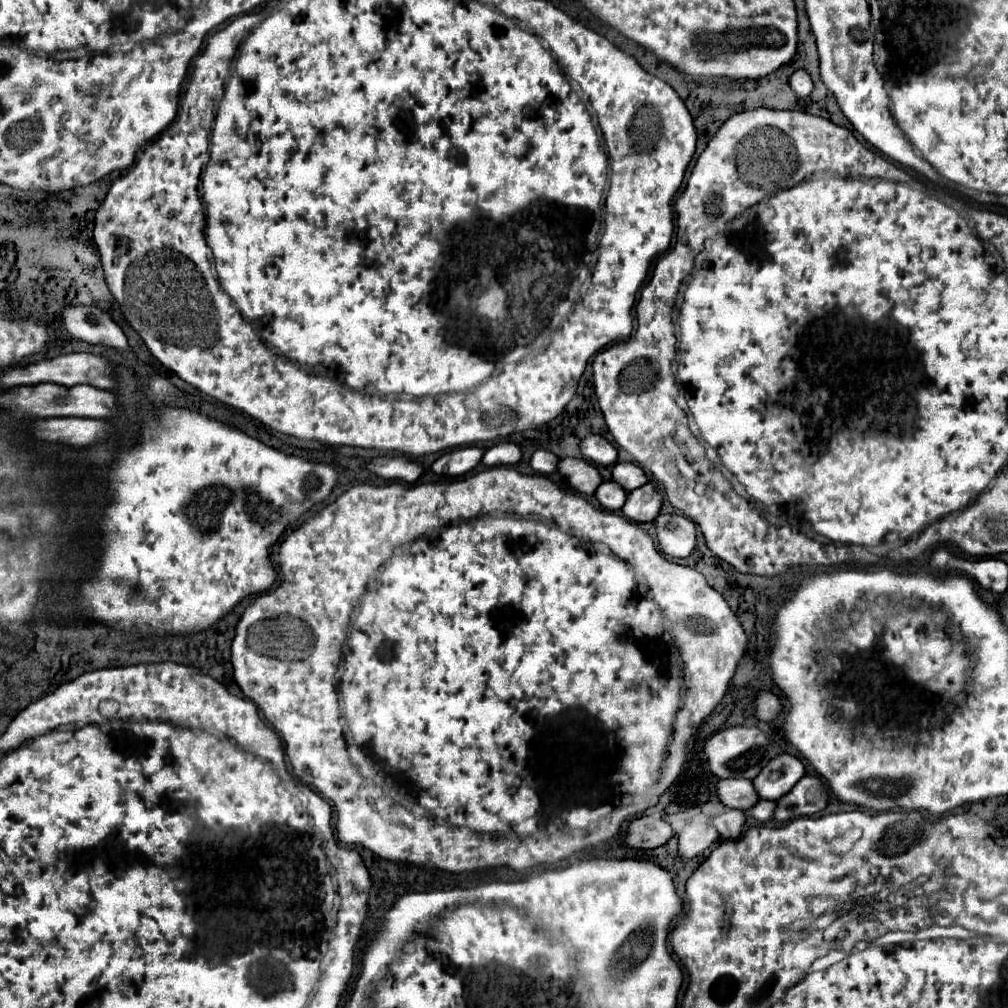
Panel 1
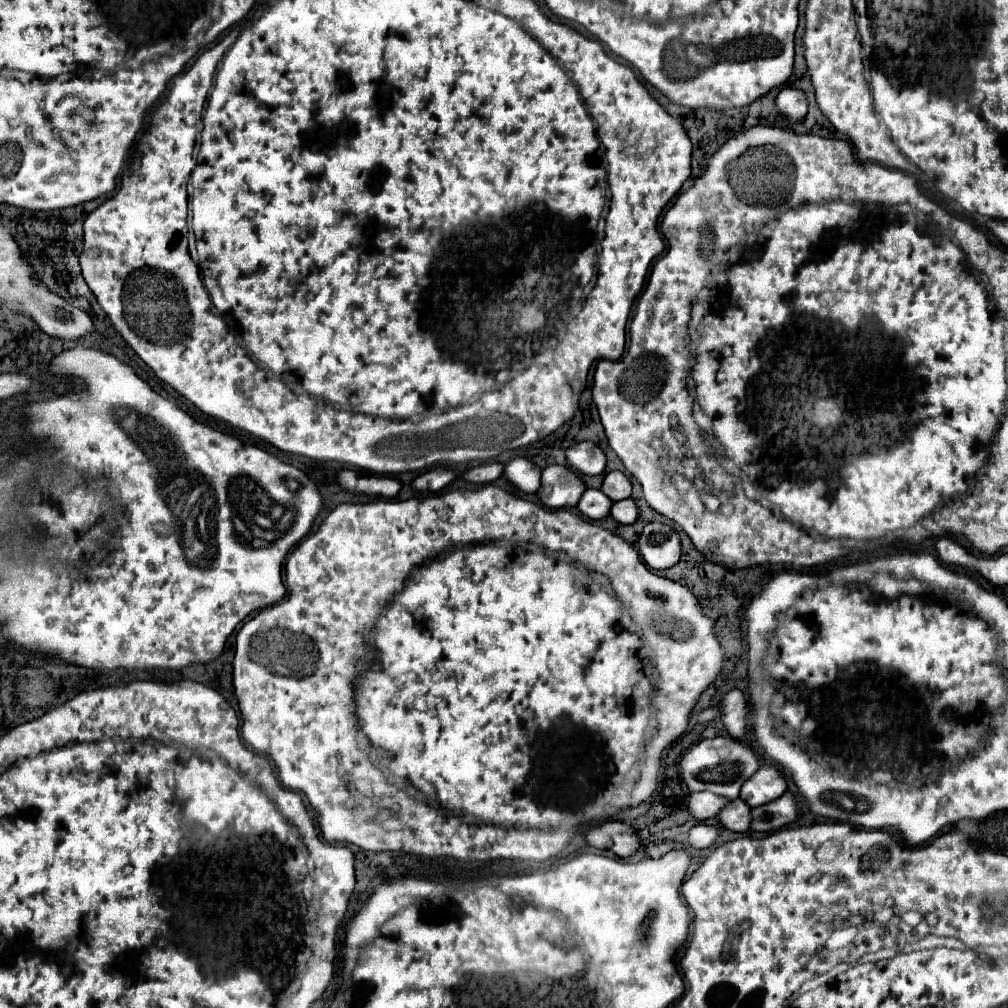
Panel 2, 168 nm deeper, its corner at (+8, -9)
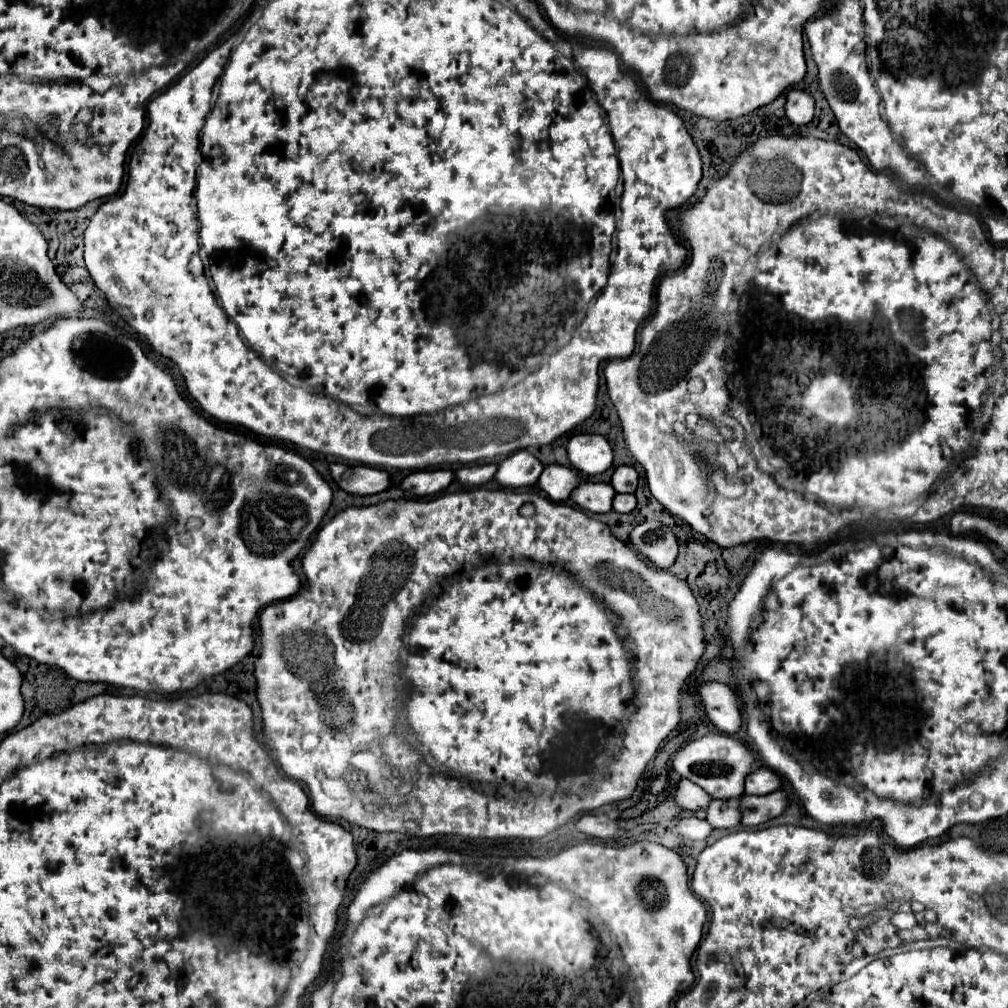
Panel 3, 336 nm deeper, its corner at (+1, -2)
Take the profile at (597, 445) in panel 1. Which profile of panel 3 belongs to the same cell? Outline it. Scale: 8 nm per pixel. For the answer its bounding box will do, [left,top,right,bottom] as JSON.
[568,433,612,475]

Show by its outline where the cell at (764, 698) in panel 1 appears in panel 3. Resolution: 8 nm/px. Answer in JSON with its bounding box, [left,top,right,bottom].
[700,683,742,735]

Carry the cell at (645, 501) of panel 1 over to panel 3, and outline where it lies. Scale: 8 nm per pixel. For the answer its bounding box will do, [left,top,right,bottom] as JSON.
[614,495,636,513]

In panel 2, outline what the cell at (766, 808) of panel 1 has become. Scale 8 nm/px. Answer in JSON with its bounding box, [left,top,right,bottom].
[719,800,751,832]

